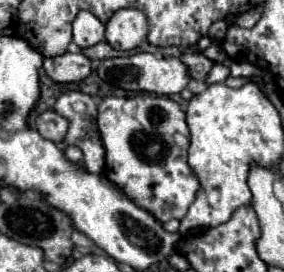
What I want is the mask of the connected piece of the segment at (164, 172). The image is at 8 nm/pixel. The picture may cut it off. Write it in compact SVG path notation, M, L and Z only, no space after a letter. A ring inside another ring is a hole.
M160 95L106 97L98 105L96 125L106 151L102 175L116 183L138 207L158 217L158 221L182 219L200 189L200 181L186 163L188 151L174 143L174 133L188 135L182 107Z

